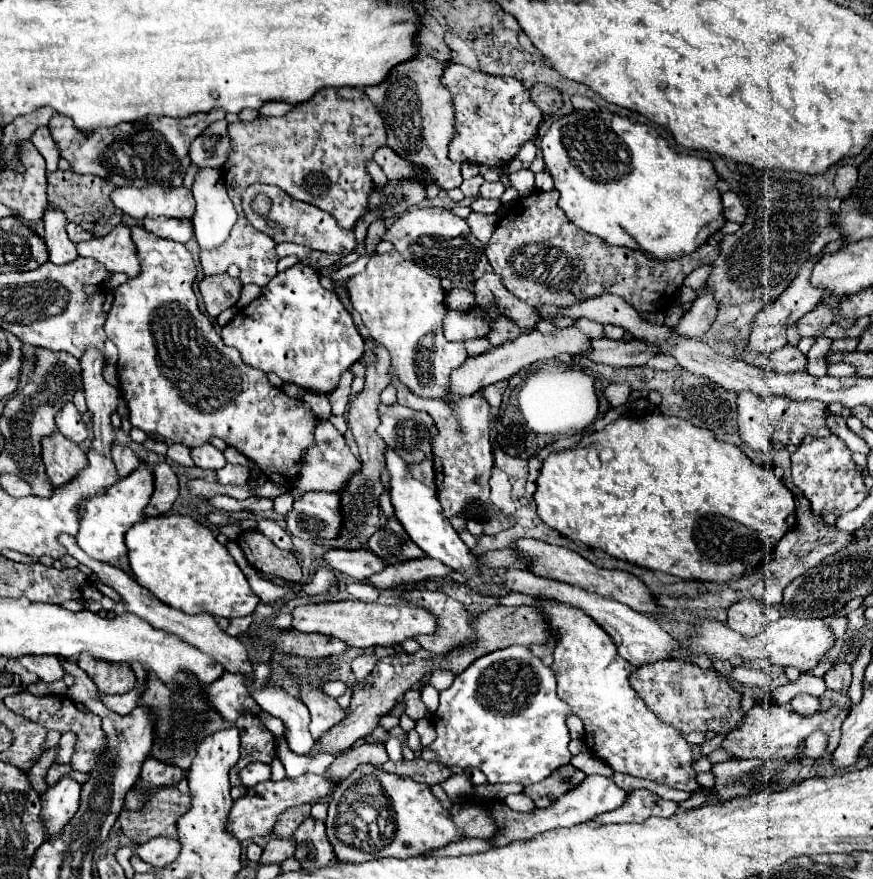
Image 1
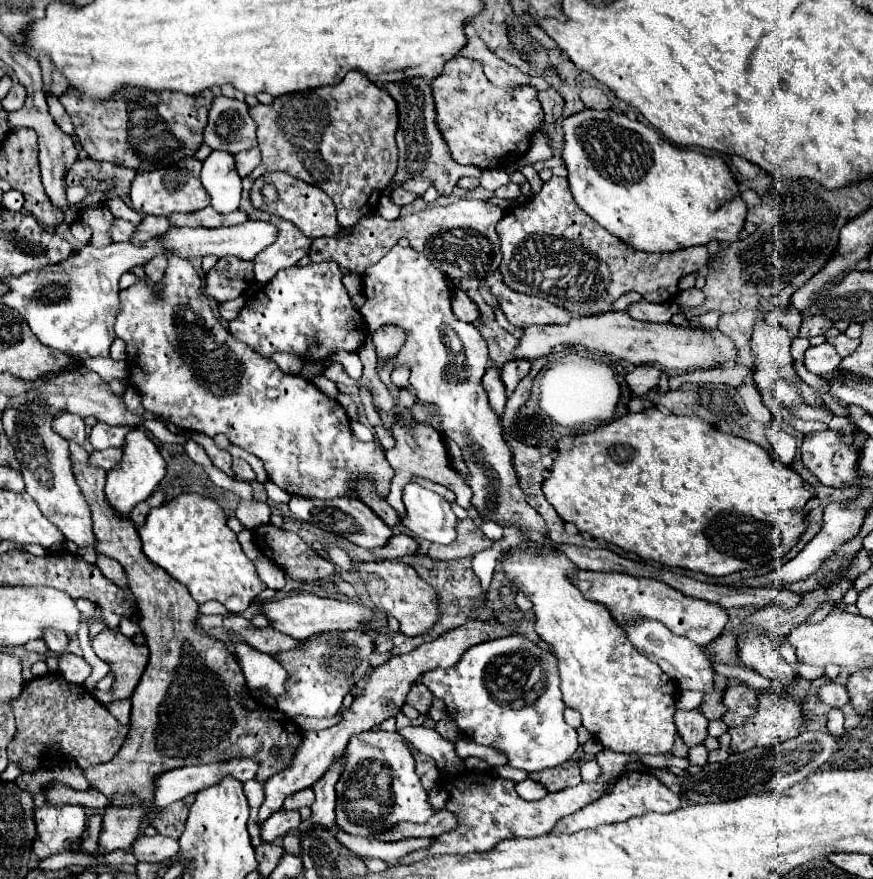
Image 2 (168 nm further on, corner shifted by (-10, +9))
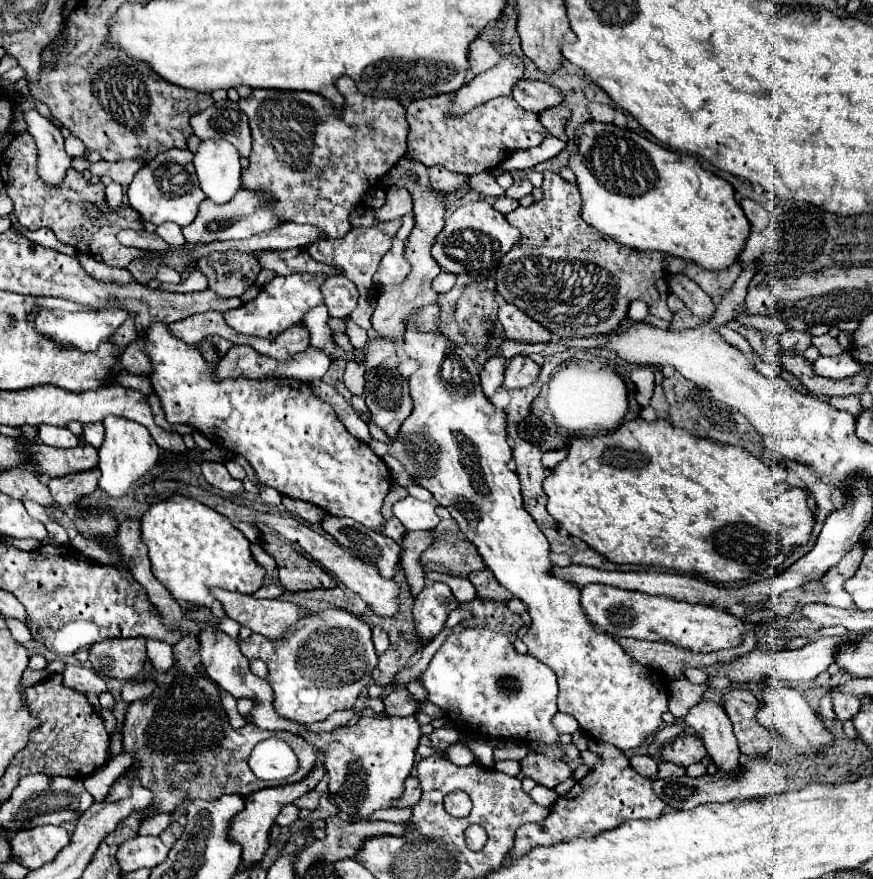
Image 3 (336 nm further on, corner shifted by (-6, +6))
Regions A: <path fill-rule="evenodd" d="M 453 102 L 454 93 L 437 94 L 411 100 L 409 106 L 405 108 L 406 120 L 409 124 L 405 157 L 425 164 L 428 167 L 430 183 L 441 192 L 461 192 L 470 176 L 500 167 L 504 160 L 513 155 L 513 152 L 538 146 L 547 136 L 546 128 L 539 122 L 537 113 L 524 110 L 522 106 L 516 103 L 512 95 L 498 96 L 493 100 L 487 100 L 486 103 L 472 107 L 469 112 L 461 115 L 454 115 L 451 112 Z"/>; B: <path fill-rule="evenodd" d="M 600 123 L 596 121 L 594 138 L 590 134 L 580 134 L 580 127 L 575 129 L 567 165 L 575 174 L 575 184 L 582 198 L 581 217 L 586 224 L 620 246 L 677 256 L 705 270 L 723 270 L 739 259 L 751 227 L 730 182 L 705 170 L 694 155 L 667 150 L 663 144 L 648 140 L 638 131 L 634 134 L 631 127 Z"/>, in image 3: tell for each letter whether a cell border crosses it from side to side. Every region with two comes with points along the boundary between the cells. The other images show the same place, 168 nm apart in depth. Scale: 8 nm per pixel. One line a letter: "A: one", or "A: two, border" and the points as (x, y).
A: two, border (428, 167), (433, 165), (443, 166), (451, 171), (461, 172), (469, 176)
B: one

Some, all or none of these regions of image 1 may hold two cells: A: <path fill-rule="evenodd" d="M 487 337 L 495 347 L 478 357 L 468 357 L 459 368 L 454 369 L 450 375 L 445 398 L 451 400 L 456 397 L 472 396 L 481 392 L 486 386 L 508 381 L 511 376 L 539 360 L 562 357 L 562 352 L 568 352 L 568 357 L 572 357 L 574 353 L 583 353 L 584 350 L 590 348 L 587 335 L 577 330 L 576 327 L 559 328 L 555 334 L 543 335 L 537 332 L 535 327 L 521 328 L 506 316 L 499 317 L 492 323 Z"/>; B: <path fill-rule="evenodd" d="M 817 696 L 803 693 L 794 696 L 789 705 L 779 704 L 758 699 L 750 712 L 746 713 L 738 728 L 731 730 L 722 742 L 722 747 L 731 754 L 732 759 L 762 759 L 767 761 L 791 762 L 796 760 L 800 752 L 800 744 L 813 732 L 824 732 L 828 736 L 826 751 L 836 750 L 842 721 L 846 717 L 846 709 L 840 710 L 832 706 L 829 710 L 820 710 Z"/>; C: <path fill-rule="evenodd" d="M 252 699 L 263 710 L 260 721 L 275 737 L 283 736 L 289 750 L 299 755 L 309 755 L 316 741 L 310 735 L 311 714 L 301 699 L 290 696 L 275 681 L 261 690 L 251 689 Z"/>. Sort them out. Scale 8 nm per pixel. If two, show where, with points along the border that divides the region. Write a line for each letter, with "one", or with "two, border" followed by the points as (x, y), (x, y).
A: two, border (535, 329), (528, 333), (521, 333), (513, 339), (495, 346)
B: two, border (788, 705), (792, 710), (805, 714), (813, 713), (818, 708)
C: two, border (263, 711), (277, 717), (282, 722), (284, 728), (283, 735)

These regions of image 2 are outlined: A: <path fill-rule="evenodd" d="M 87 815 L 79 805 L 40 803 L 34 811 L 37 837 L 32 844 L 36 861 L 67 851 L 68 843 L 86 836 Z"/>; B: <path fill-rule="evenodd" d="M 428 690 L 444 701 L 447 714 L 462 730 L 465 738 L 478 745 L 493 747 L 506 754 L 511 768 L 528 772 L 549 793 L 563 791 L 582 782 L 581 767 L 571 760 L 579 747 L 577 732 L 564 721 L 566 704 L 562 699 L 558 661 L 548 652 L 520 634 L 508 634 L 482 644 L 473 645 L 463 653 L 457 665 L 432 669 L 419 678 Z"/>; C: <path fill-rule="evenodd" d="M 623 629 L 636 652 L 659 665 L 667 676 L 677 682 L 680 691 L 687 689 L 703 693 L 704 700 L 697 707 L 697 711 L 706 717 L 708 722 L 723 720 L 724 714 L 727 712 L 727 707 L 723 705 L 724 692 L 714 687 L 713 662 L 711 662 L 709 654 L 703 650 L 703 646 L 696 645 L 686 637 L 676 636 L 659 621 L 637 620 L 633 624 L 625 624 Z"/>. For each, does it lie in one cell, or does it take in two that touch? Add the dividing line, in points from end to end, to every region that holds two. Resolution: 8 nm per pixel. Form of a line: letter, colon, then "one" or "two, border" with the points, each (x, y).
A: one
B: two, border (570, 760), (568, 759), (553, 767), (532, 771), (529, 774)
C: one

